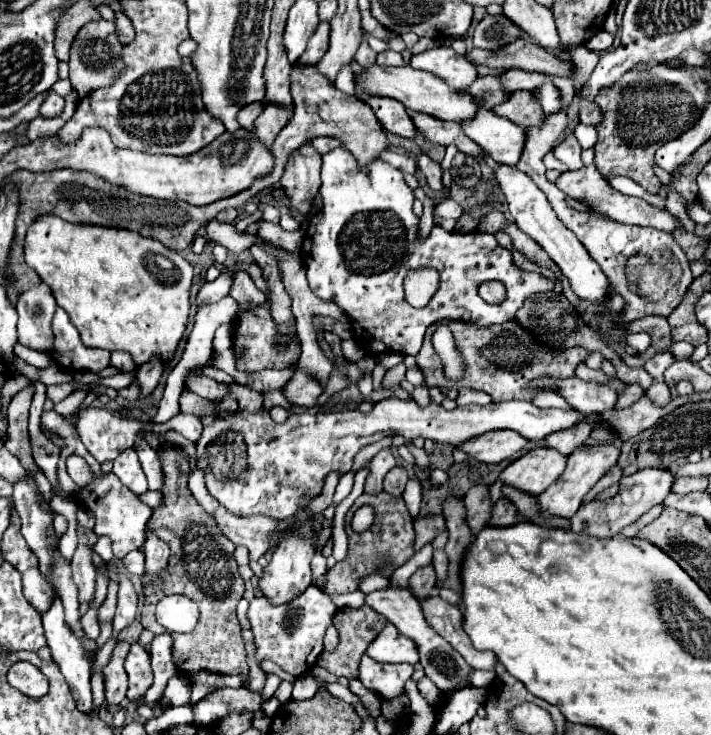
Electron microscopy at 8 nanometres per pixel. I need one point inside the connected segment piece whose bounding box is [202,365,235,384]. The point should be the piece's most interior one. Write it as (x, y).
(210, 371)

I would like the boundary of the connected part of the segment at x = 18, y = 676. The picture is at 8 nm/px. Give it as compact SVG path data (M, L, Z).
M16 663L8 671L8 683L34 699L48 693L46 677L38 669L34 669L34 665L30 665L30 663Z

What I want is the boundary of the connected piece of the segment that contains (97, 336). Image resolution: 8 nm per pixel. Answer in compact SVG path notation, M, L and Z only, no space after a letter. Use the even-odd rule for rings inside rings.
M40 217L34 221L26 233L24 255L26 263L42 277L42 283L50 285L56 303L70 315L70 321L76 325L88 347L126 351L132 355L136 365L144 365L152 357L158 357L164 365L172 361L186 331L190 313L192 265L182 255L166 249L154 239L130 233L128 229L74 225L60 217ZM164 261L170 261L174 267L162 267Z

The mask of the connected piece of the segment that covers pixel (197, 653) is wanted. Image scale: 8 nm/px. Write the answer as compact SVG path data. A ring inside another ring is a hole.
M162 441L160 445L160 463L164 473L162 485L162 505L154 509L148 529L154 531L158 539L162 539L170 547L168 567L162 573L162 581L148 583L146 573L142 575L144 585L144 607L142 607L142 627L152 631L154 635L166 633L164 629L156 627L154 609L160 597L164 595L186 595L194 603L198 603L200 619L194 631L180 635L170 633L172 637L172 661L178 673L184 679L190 679L198 671L210 671L218 675L242 675L248 677L246 665L246 649L240 635L240 623L236 619L236 605L244 595L244 579L238 573L238 563L234 561L234 545L218 533L210 515L198 505L194 495L188 489L188 475L190 475L190 459L186 453L176 451L174 443Z

